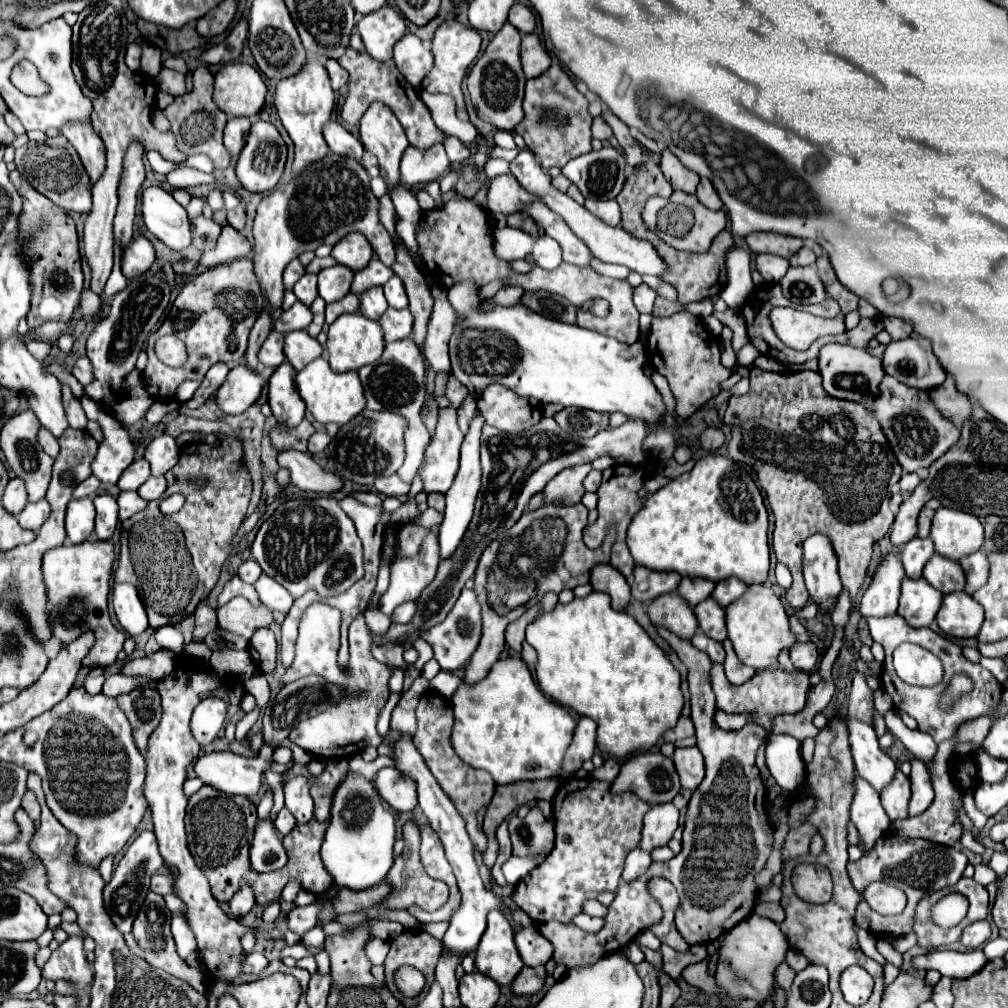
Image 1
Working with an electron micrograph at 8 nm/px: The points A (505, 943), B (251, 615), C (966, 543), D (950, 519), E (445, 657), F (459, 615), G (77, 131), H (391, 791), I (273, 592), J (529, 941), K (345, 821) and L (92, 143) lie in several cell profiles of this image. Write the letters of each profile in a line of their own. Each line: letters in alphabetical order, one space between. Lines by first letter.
A
B
C D
E F
G L
H
I
J
K

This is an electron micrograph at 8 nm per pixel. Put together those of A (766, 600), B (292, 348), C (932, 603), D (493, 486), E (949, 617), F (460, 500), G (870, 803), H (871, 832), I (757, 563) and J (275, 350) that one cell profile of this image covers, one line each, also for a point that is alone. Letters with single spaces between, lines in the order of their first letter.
A
B
C
D
E
F
G H
I
J

